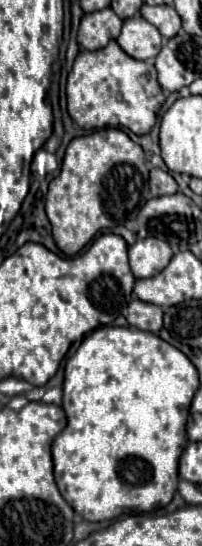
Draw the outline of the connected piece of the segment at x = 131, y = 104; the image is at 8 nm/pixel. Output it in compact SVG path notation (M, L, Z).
M116 41L94 53L82 51L76 57L68 75L66 95L70 117L86 131L126 127L136 135L146 135L154 127L156 113L164 103L164 93L156 81L154 65L132 59Z

